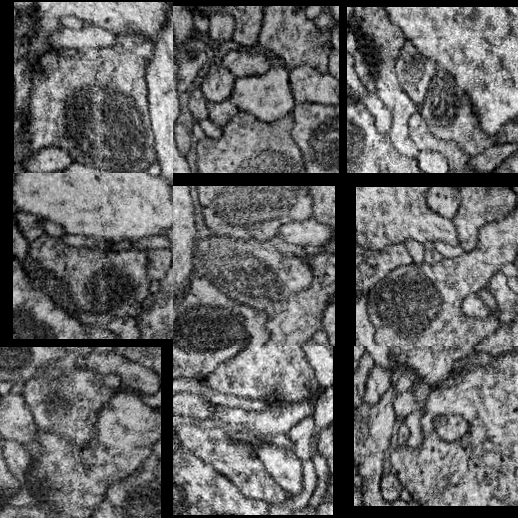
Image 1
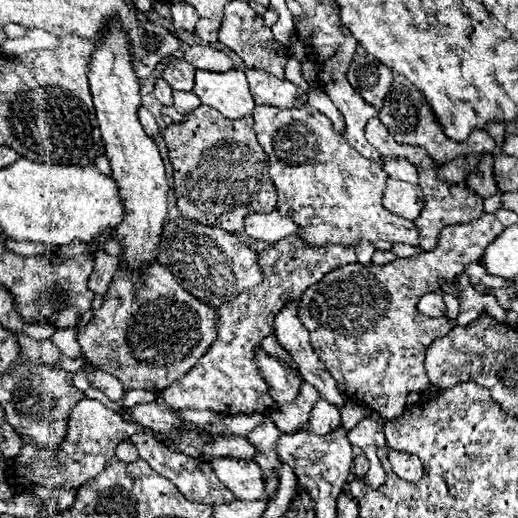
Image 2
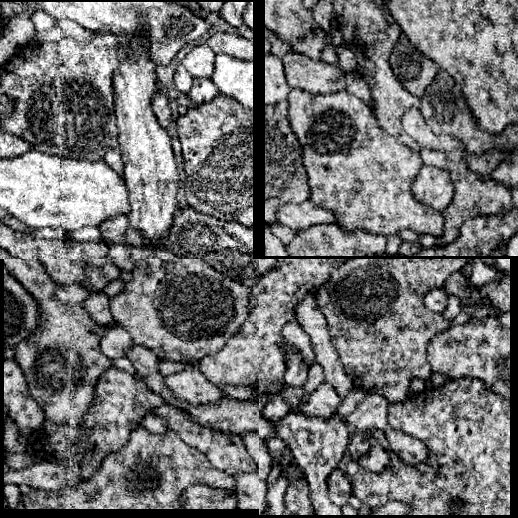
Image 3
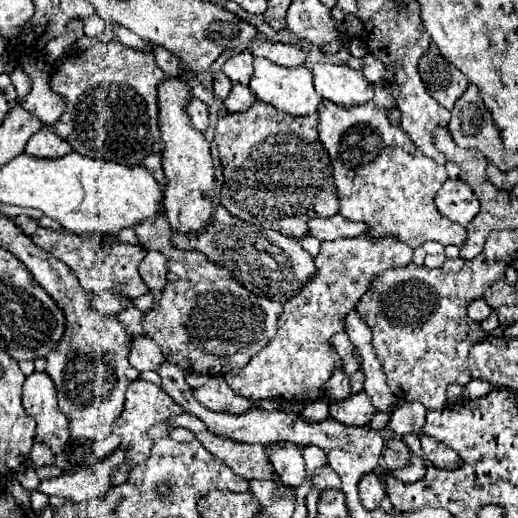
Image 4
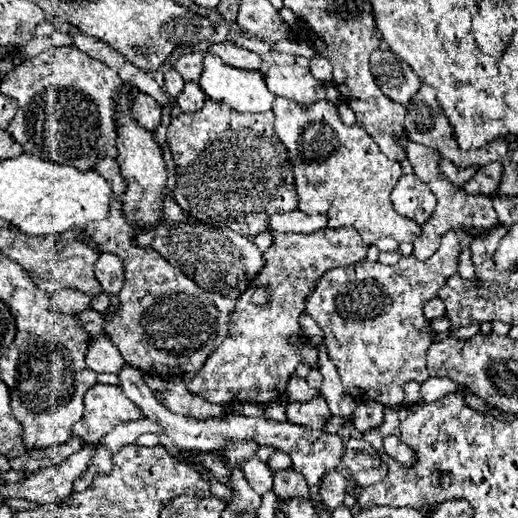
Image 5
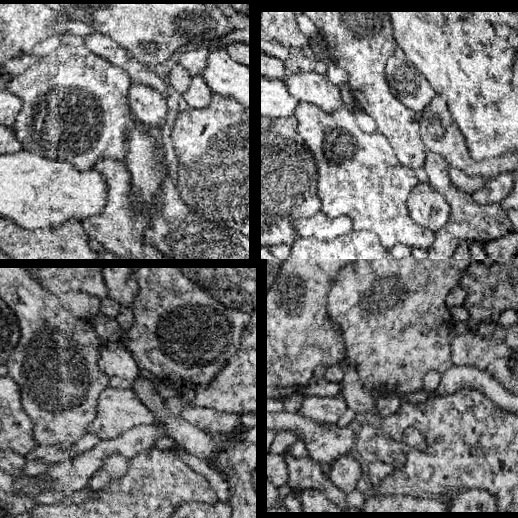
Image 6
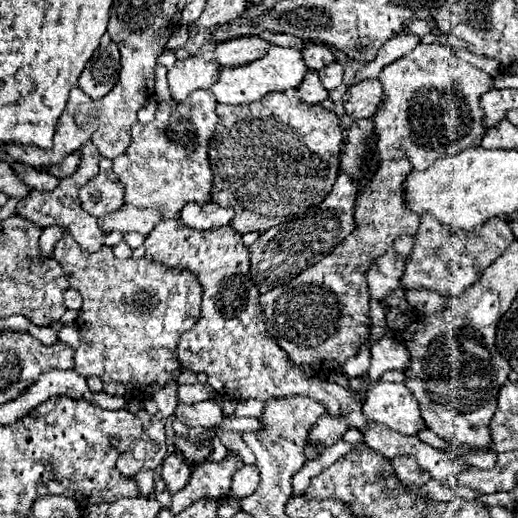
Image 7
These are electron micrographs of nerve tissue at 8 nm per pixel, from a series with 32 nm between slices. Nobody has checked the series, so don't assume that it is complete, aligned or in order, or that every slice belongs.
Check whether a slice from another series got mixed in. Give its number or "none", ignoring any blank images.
none

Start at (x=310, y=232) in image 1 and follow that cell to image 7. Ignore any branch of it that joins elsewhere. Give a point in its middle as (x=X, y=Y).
(x=209, y=216)

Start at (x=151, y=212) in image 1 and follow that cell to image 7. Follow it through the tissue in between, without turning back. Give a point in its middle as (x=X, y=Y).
(x=461, y=190)

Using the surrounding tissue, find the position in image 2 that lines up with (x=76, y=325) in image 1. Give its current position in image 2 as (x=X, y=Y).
(x=16, y=339)

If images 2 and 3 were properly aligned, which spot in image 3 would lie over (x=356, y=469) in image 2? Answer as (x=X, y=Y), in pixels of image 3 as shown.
(x=352, y=450)

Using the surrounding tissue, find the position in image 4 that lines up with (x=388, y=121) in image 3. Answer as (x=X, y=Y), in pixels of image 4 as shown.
(x=415, y=133)

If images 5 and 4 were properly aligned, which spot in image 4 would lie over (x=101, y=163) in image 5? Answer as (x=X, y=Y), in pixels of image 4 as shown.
(x=147, y=161)

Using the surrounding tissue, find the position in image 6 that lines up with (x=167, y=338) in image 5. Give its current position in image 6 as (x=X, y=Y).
(x=182, y=350)

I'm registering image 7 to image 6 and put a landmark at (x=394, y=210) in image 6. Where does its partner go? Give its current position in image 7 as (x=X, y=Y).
(x=138, y=198)

